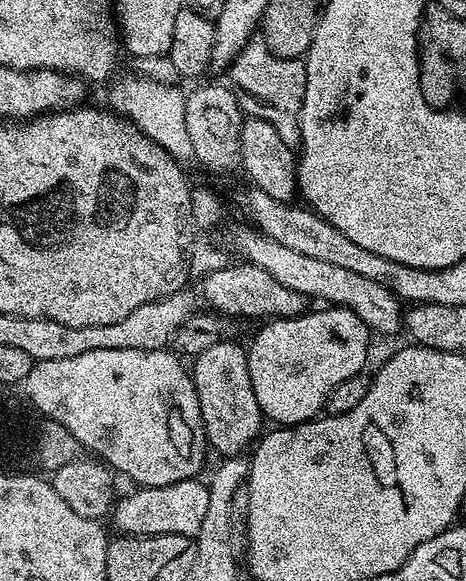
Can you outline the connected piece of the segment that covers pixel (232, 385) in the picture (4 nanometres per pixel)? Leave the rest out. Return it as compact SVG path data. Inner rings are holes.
M222 341L211 345L211 349L203 349L203 353L196 355L192 363L191 374L195 393L199 397L206 444L212 450L214 447L221 457L237 457L248 452L262 434L263 416L259 401L255 401L255 389L251 389L246 348L237 343Z

